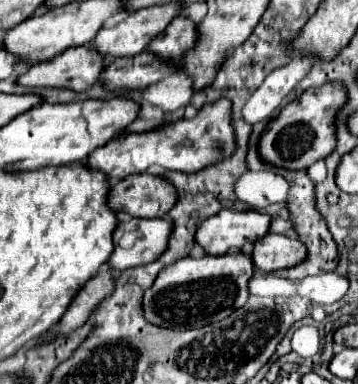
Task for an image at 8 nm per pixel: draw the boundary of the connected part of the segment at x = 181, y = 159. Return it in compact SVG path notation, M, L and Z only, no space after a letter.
M219 99L213 105L205 105L193 119L181 119L169 127L141 133L141 135L119 135L107 145L95 149L85 165L91 171L101 171L109 181L119 181L133 173L145 173L147 167L155 165L165 171L193 173L207 165L219 163L235 151L235 135L231 127L231 101Z

